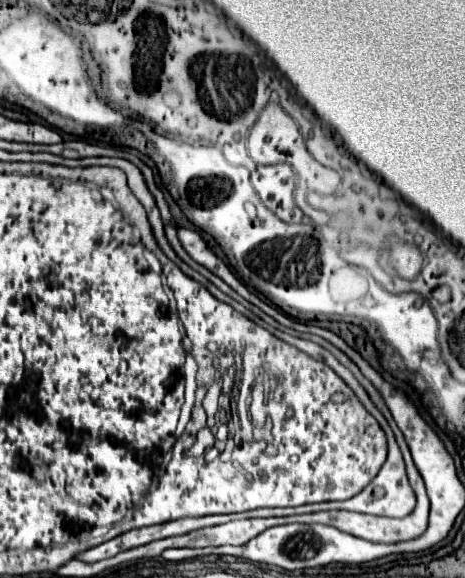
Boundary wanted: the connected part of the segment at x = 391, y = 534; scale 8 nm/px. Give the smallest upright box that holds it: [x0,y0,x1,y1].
[337,417,429,543]

